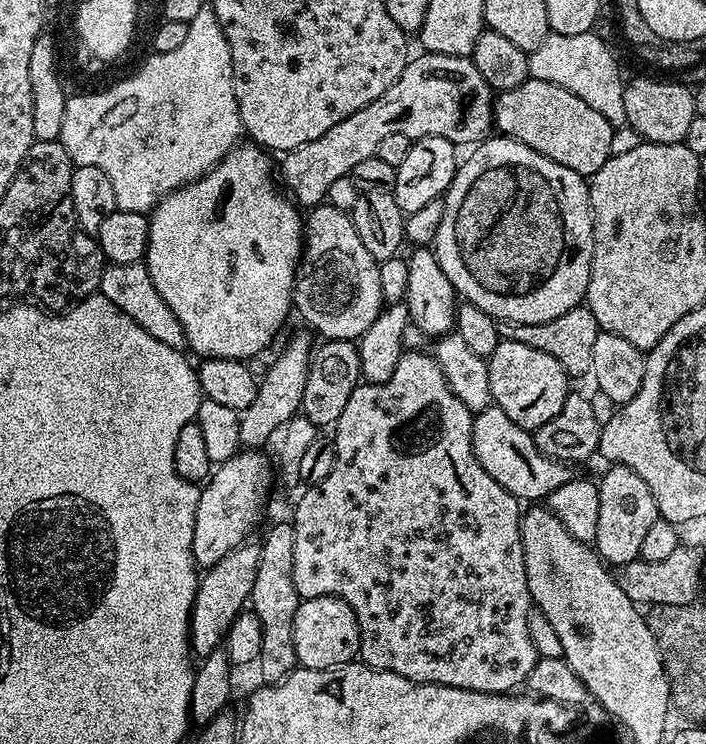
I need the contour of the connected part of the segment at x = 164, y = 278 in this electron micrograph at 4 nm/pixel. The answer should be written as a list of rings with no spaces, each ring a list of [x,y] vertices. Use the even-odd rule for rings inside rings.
[[[237,143],[236,147],[231,148],[206,175],[189,184],[183,184],[181,188],[174,190],[168,196],[163,196],[148,216],[148,249],[143,263],[147,265],[150,279],[155,289],[158,290],[158,294],[162,296],[162,301],[166,302],[173,311],[174,318],[181,323],[187,347],[191,350],[193,348],[200,358],[251,361],[251,356],[258,355],[279,334],[280,327],[288,320],[288,311],[290,313],[293,311],[292,283],[296,280],[296,266],[302,259],[302,249],[306,243],[305,221],[302,219],[301,209],[285,195],[281,185],[274,179],[274,160],[272,164],[271,158],[273,159],[259,144]]]

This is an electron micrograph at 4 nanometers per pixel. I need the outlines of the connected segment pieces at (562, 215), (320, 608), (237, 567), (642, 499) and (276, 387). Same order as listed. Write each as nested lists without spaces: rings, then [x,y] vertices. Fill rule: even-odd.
[[[496,134],[491,138],[479,141],[469,152],[472,153],[465,160],[463,157],[462,163],[456,169],[456,176],[452,180],[452,185],[443,195],[445,210],[434,241],[434,251],[438,262],[442,266],[442,274],[446,274],[446,278],[450,278],[450,282],[456,287],[457,293],[467,303],[478,306],[478,310],[486,310],[486,314],[490,314],[498,322],[506,320],[515,324],[550,322],[550,318],[562,318],[562,314],[566,314],[566,310],[581,307],[588,294],[590,270],[592,269],[592,251],[594,250],[592,207],[588,201],[589,181],[585,177],[579,176],[574,170],[566,170],[566,166],[558,166],[558,162],[538,154],[530,146],[512,140],[503,134]]]
[[[311,596],[309,600],[301,600],[294,614],[294,650],[297,665],[310,670],[341,668],[343,664],[353,663],[360,650],[360,631],[354,610],[336,596]]]
[[[245,542],[199,577],[190,621],[190,643],[197,657],[206,657],[221,647],[234,618],[238,618],[238,614],[245,611],[246,605],[252,599],[259,558],[259,543]]]
[[[612,464],[598,480],[598,534],[594,541],[595,551],[601,560],[617,566],[640,559],[642,541],[656,524],[658,513],[654,494],[634,470],[624,464]]]
[[[307,331],[304,332],[294,333],[285,342],[284,349],[273,358],[268,373],[259,377],[254,402],[240,413],[240,442],[245,449],[263,449],[265,447],[263,444],[275,432],[277,435],[284,425],[301,411],[300,403],[302,394],[306,394],[308,371],[312,365],[314,351],[313,337]]]

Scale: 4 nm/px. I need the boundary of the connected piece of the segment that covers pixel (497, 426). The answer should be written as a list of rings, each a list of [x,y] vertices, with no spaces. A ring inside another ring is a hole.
[[[490,406],[472,418],[472,449],[486,474],[521,502],[540,502],[570,479],[570,472],[559,460],[542,454],[532,441],[532,432],[510,422],[501,408]]]

